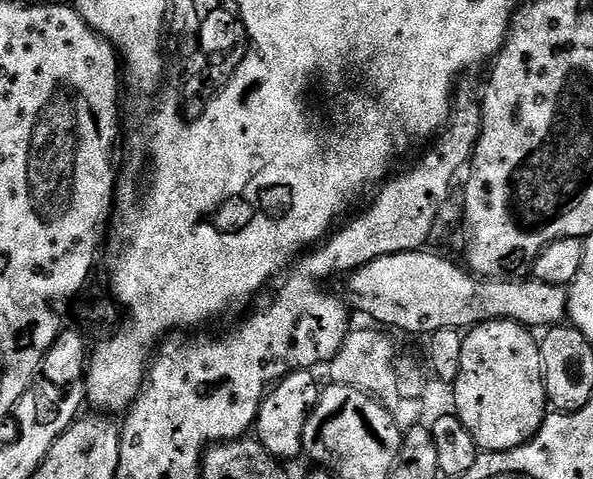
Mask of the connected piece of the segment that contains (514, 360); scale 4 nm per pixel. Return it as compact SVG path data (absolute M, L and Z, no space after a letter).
M483 322L463 334L460 374L453 385L454 413L469 428L480 451L512 450L524 446L543 424L549 413L547 386L543 383L543 357L532 331L517 322Z

